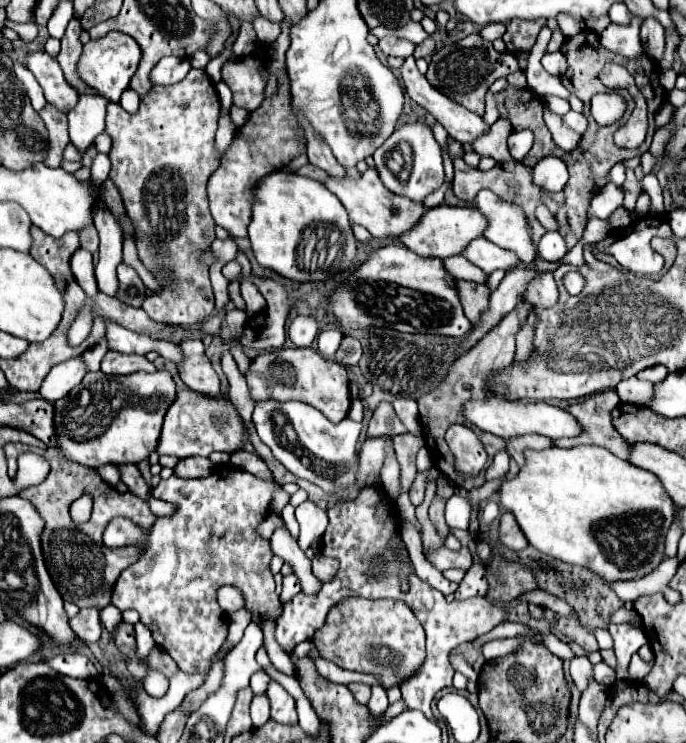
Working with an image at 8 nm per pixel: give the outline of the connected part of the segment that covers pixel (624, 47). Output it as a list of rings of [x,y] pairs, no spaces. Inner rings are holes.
[[[633,17],[631,25],[627,25],[627,27],[611,23],[599,35],[599,43],[615,55],[621,55],[627,59],[639,59],[643,55],[641,41],[639,41],[639,27],[641,27],[641,23],[637,21],[637,17]]]

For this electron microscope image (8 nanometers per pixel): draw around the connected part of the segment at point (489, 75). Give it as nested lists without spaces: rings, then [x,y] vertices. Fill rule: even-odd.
[[[473,33],[473,35],[457,41],[455,45],[435,51],[435,55],[429,63],[427,79],[439,93],[447,95],[449,99],[463,105],[465,109],[469,109],[477,115],[483,115],[485,113],[485,95],[487,95],[491,83],[495,79],[515,73],[519,69],[521,69],[519,59],[515,55],[497,53],[489,41],[485,41],[485,39],[481,39],[481,35]]]

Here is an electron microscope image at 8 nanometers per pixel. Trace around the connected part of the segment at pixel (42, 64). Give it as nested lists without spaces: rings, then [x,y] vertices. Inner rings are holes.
[[[27,51],[25,65],[31,69],[35,79],[45,91],[45,99],[57,105],[61,111],[69,113],[79,99],[79,93],[65,81],[59,63],[45,51]]]

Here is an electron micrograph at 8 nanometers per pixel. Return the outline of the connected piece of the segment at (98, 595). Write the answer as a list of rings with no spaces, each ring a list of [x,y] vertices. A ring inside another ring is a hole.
[[[21,443],[5,445],[5,453],[7,453],[7,461],[9,461],[9,475],[15,475],[17,457],[25,451],[33,451],[51,461],[49,477],[41,485],[23,489],[19,493],[19,497],[29,499],[37,507],[41,517],[45,519],[45,531],[41,537],[41,545],[43,545],[47,569],[51,573],[51,579],[53,579],[57,591],[61,593],[63,601],[71,601],[77,607],[95,607],[95,609],[107,607],[111,603],[111,591],[113,591],[117,577],[121,575],[121,571],[125,571],[129,565],[133,565],[141,557],[143,547],[141,545],[107,547],[101,539],[105,527],[109,525],[109,521],[113,517],[121,515],[121,517],[131,519],[141,529],[149,531],[155,521],[155,515],[149,511],[149,505],[145,499],[141,499],[129,491],[117,493],[117,489],[107,485],[95,469],[81,467],[73,461],[65,461],[61,451],[55,447],[37,449],[37,447],[29,447],[29,445],[21,445]],[[81,495],[93,497],[93,515],[87,523],[75,525],[69,517],[69,505],[75,499],[79,499]],[[51,539],[53,539],[53,549],[51,549]]]

